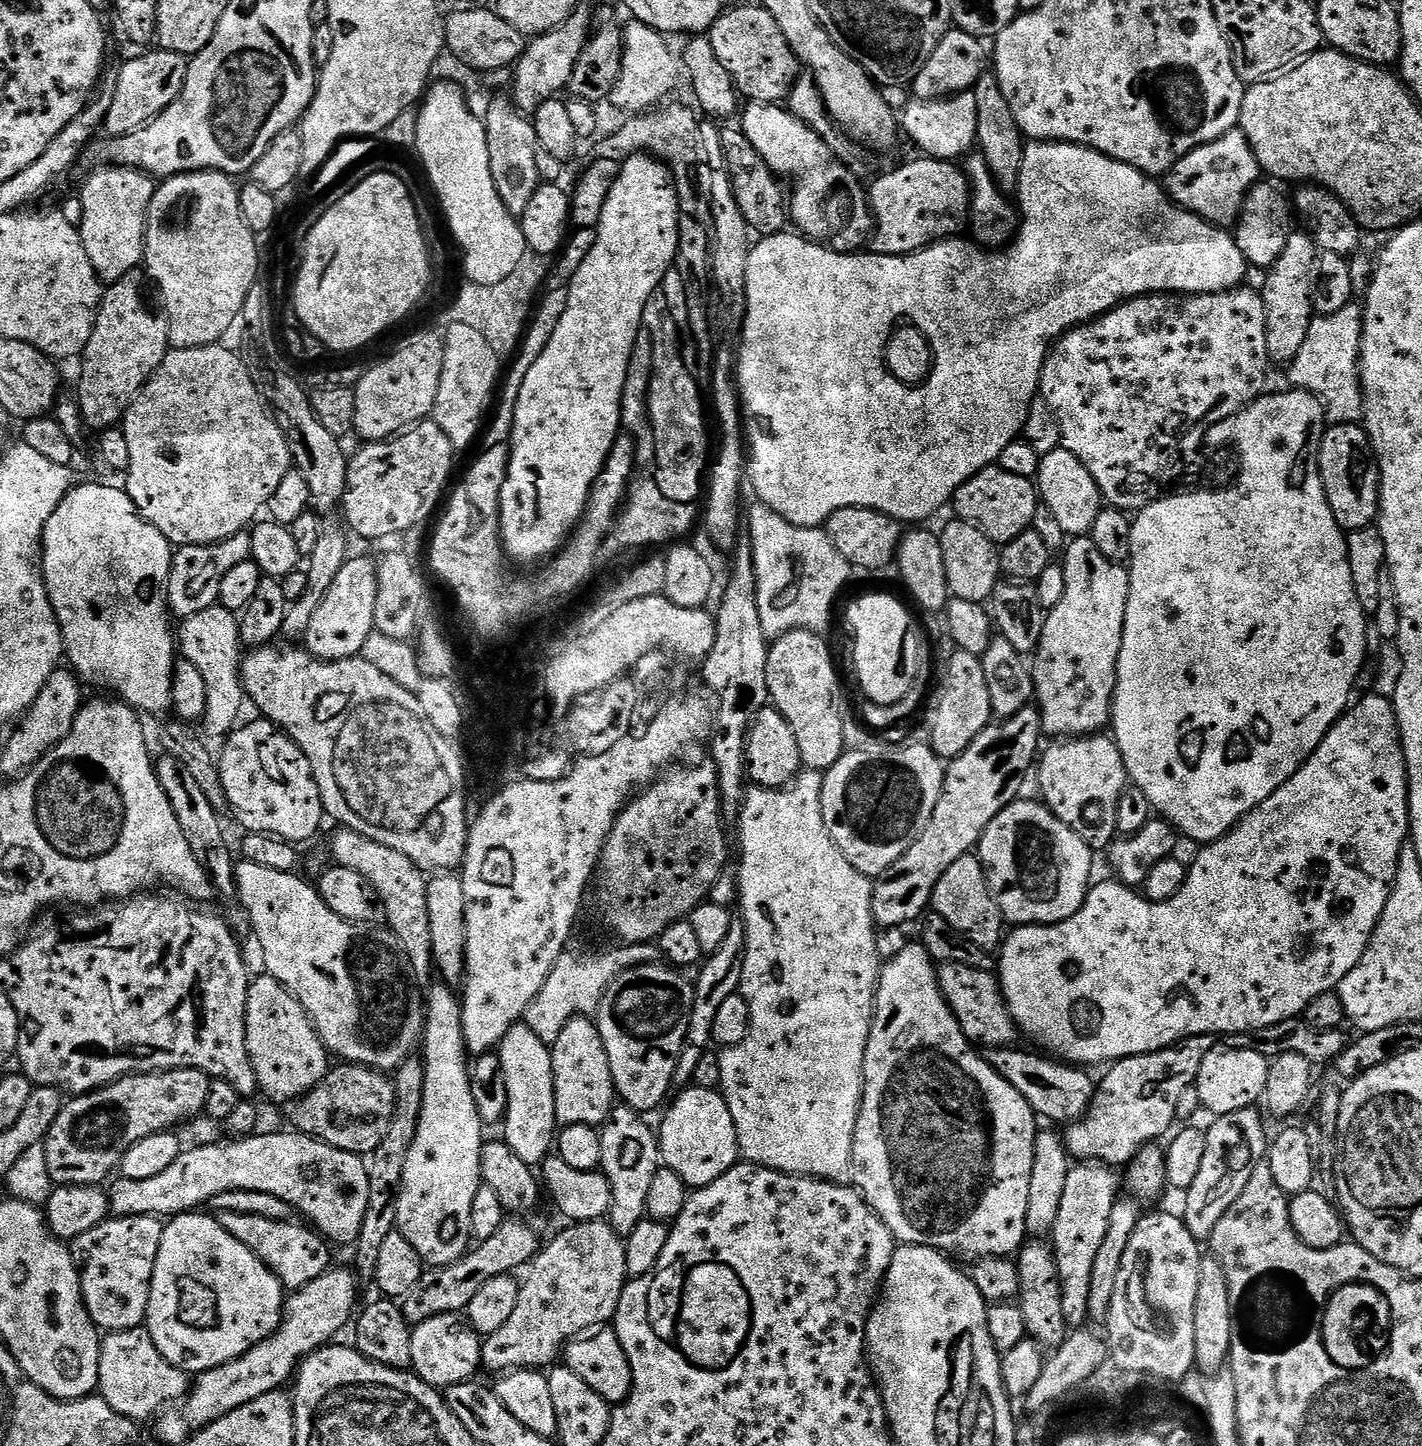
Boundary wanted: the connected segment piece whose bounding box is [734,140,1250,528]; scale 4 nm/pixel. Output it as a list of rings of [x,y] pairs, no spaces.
[[[1038,140],[1025,143],[1024,157],[1022,158],[1022,170],[1018,181],[1018,202],[1019,224],[1016,239],[1007,245],[1003,250],[989,251],[987,248],[977,246],[968,238],[949,238],[937,240],[935,244],[929,244],[920,252],[911,252],[909,256],[877,256],[867,254],[845,254],[834,252],[823,243],[805,238],[803,235],[795,234],[791,236],[788,230],[777,232],[774,236],[766,236],[751,245],[748,253],[748,265],[746,266],[746,286],[744,287],[744,297],[748,299],[748,311],[744,317],[744,327],[739,333],[740,348],[735,357],[734,383],[738,389],[740,406],[742,409],[742,427],[746,437],[747,447],[750,455],[746,460],[746,476],[750,481],[750,488],[756,491],[755,499],[761,504],[770,506],[776,512],[782,514],[782,518],[798,524],[803,528],[819,528],[828,521],[839,508],[872,508],[875,512],[881,512],[887,516],[893,516],[896,520],[907,522],[907,520],[917,520],[923,522],[938,510],[943,504],[949,503],[956,494],[956,489],[962,487],[974,474],[978,474],[983,468],[993,467],[996,460],[1012,444],[1012,439],[1019,437],[1024,431],[1026,414],[1030,414],[1032,401],[1037,399],[1040,390],[1040,375],[1044,369],[1044,359],[1053,344],[1064,335],[1070,328],[1079,328],[1081,324],[1086,324],[1090,320],[1095,320],[1098,316],[1105,316],[1125,300],[1135,300],[1138,296],[1150,296],[1153,294],[1187,294],[1190,296],[1201,296],[1202,294],[1214,294],[1215,292],[1231,292],[1234,288],[1239,288],[1245,283],[1244,275],[1250,272],[1249,265],[1244,259],[1242,250],[1238,250],[1236,237],[1231,231],[1223,227],[1210,224],[1200,216],[1194,215],[1186,208],[1181,208],[1163,187],[1160,188],[1155,179],[1140,172],[1134,166],[1126,162],[1118,162],[1106,154],[1102,154],[1093,148],[1087,148],[1081,144],[1063,144],[1057,140]]]

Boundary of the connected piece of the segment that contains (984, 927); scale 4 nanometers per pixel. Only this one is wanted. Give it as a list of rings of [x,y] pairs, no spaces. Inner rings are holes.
[[[969,854],[958,858],[958,862],[954,862],[954,866],[950,866],[950,870],[942,874],[942,878],[938,878],[930,908],[931,911],[942,914],[942,918],[946,918],[946,922],[950,922],[950,926],[954,926],[958,934],[974,942],[974,946],[986,953],[995,953],[1006,935],[1004,915],[988,889],[988,879],[984,877],[979,855]]]

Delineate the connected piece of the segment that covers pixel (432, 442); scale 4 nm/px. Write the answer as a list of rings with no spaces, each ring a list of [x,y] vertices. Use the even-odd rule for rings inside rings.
[[[429,418],[421,420],[411,430],[405,430],[390,440],[374,440],[365,443],[356,453],[351,453],[348,462],[348,481],[342,501],[342,513],[352,526],[351,531],[364,540],[384,540],[387,536],[396,536],[399,532],[408,532],[424,516],[427,508],[432,508],[445,495],[452,476],[452,455],[454,449],[450,438],[442,434],[442,426]]]

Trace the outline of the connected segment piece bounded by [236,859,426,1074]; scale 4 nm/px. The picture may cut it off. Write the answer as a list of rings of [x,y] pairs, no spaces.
[[[241,859],[236,866],[236,896],[238,902],[248,911],[250,922],[254,925],[254,939],[260,943],[260,948],[264,951],[264,964],[267,975],[274,977],[291,996],[298,998],[298,1002],[308,1012],[308,1017],[312,1019],[312,1025],[316,1027],[316,1033],[322,1038],[322,1042],[328,1047],[329,1053],[333,1057],[349,1064],[362,1064],[366,1068],[375,1068],[385,1074],[397,1069],[400,1064],[406,1062],[408,1056],[413,1055],[421,1047],[424,1039],[424,1006],[425,997],[416,993],[418,984],[413,979],[409,969],[409,962],[399,937],[387,926],[369,926],[357,924],[353,921],[342,918],[326,906],[326,902],[320,896],[315,887],[312,888],[296,872],[283,872],[282,870],[270,870],[270,866],[258,866],[258,862],[250,862]]]

